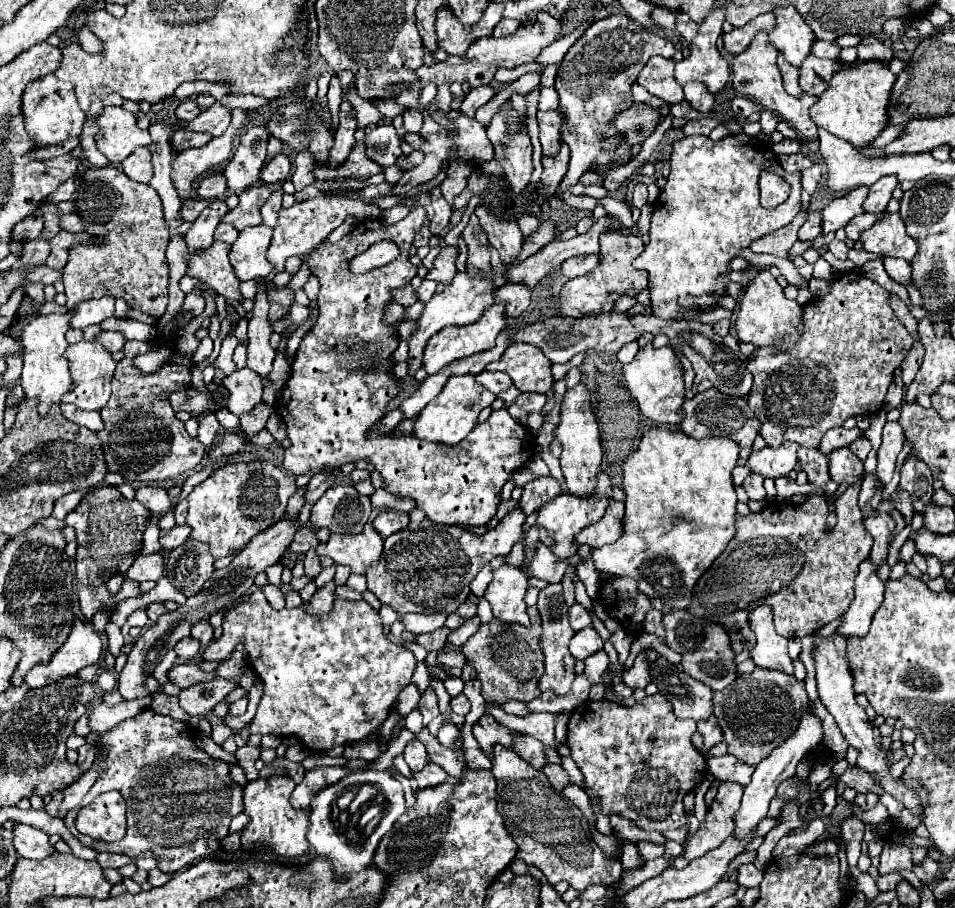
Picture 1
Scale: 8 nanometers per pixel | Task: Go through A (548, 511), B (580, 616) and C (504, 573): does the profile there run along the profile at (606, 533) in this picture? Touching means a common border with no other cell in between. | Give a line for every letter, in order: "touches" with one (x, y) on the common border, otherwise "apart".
A: touches (595, 521)
B: apart
C: apart

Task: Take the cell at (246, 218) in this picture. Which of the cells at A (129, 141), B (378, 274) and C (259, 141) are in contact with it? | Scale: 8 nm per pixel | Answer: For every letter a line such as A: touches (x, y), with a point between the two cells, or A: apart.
A: apart
B: apart
C: touches (248, 187)

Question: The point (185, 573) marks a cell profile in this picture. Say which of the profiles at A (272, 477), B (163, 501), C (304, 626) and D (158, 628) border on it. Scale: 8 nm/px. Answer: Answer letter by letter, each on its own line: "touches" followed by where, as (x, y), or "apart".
A: touches (206, 543)
B: apart
C: apart
D: touches (202, 586)

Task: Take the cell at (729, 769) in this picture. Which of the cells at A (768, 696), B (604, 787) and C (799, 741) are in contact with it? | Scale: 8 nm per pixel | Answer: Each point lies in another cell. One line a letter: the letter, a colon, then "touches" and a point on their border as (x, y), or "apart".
A: touches (740, 759)
B: touches (706, 764)
C: touches (750, 776)

